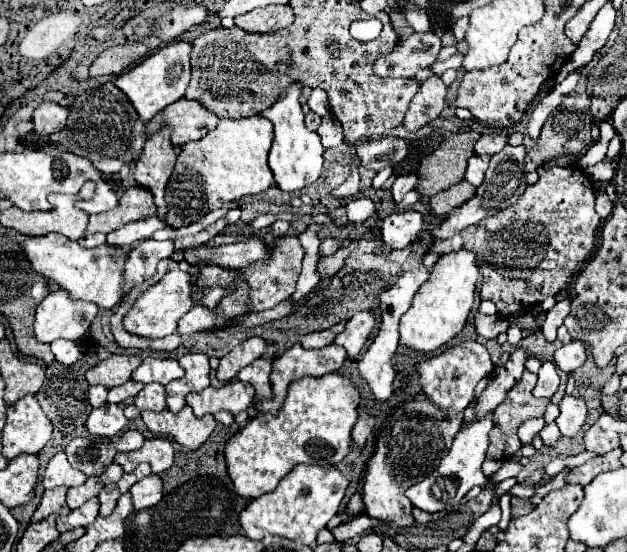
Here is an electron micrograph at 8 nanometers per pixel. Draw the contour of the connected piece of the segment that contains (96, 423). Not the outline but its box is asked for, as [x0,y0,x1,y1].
[86,403,128,437]

